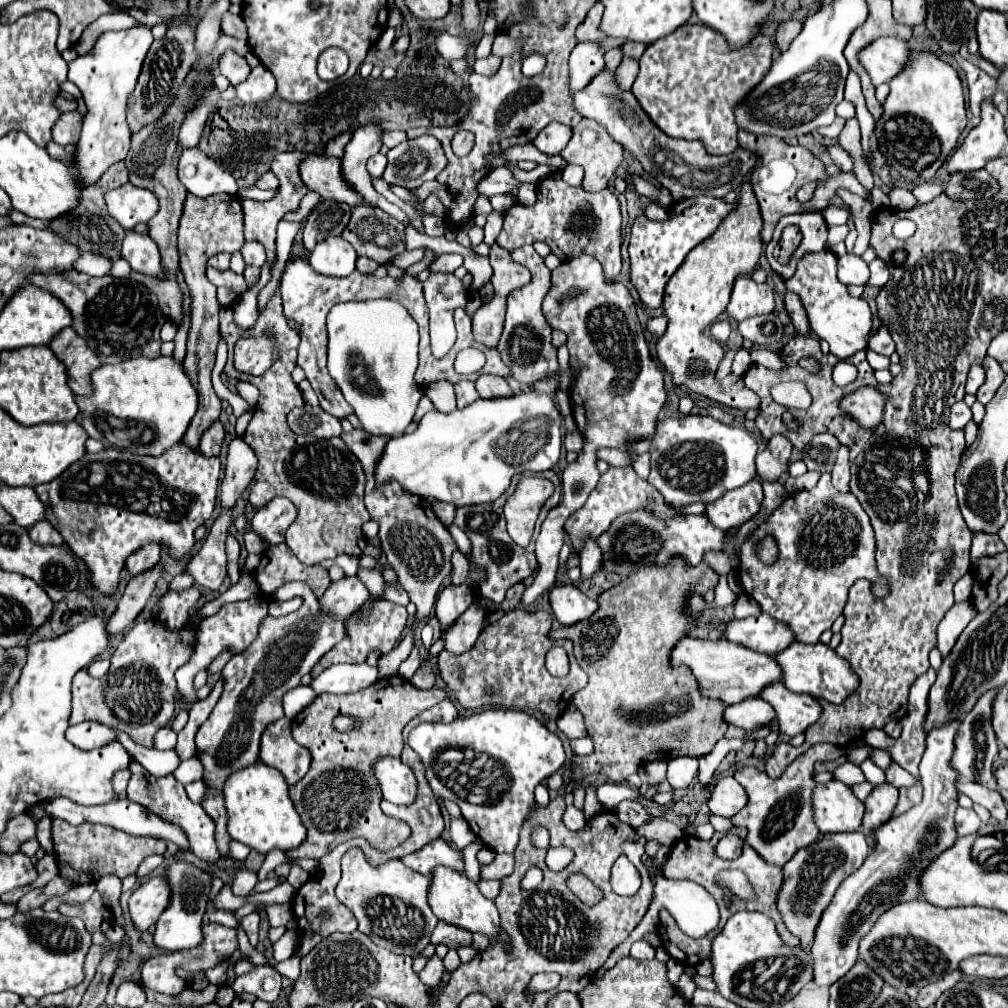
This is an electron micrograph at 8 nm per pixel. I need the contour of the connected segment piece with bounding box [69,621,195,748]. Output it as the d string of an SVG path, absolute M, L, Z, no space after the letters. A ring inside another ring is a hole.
M157 621L137 623L111 657L111 669L103 679L89 677L81 669L73 677L73 711L69 725L81 721L99 721L107 727L123 729L135 743L153 747L155 733L165 727L175 713L175 677L173 673L187 663L195 645L195 629L187 625L181 631L167 631Z

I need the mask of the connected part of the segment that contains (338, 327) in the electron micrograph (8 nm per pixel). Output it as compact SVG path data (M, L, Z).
M393 299L355 301L335 305L327 315L329 349L327 369L353 407L361 427L371 435L403 435L413 421L423 389L415 383L417 323L409 311Z

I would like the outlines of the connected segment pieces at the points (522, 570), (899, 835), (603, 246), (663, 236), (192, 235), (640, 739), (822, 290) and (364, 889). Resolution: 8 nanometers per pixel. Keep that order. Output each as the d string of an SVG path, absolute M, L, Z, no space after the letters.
M548 471L540 475L553 483L554 492L552 496L547 499L539 513L529 547L519 547L519 545L509 537L507 527L505 527L505 517L503 517L505 499L515 491L518 483L518 475L513 476L507 493L501 495L495 503L459 507L457 513L455 513L455 521L453 521L453 523L455 523L459 529L463 529L463 531L467 533L467 537L471 539L471 543L473 543L473 555L471 555L473 565L475 565L477 569L485 571L485 579L481 579L481 581L477 583L477 595L481 595L481 597L485 597L485 599L489 599L489 601L493 601L493 603L497 603L497 605L503 603L505 591L507 591L511 585L515 585L515 583L519 583L519 581L523 581L523 579L527 579L527 577L531 577L531 575L535 573L535 569L537 569L537 559L535 559L535 541L537 535L539 534L547 513L552 508L556 507L561 500L562 484L558 475L555 472Z
M959 719L929 731L927 749L919 765L923 801L901 817L889 819L871 833L875 841L873 851L865 863L839 885L831 905L823 913L811 947L811 955L815 957L815 983L819 987L831 987L857 963L859 939L871 929L871 923L875 923L875 919L895 903L917 899L919 887L915 887L915 875L919 875L919 871L923 871L923 867L935 859L939 851L945 851L951 843L955 843L957 835L953 813L957 809L955 781L959 775L955 775L949 765L955 727L959 727Z
M553 173L537 185L537 203L533 207L515 205L505 213L503 231L495 243L513 251L515 247L543 241L555 255L591 255L603 265L607 281L613 281L621 271L621 223L621 205L613 191L605 187L591 193L563 183L561 175Z
M693 197L693 203L675 203L673 209L669 209L667 221L651 221L647 217L637 217L631 227L631 239L629 239L629 259L631 259L631 283L637 289L641 301L649 309L661 309L663 307L663 293L669 277L677 271L677 267L683 263L685 255L703 239L715 233L723 217L733 209L735 205L725 203L722 198Z
M191 193L185 197L183 205L183 215L179 223L179 257L181 257L181 271L185 275L185 283L189 287L191 295L191 325L189 325L189 341L187 341L187 357L183 361L183 369L187 377L191 379L191 385L199 393L199 407L195 417L191 419L187 433L185 433L185 443L189 447L199 445L199 435L215 421L219 419L221 413L221 399L217 397L213 383L211 383L211 371L215 365L215 351L219 345L219 323L217 323L217 313L221 309L217 297L215 297L215 287L209 283L205 275L205 263L209 257L217 253L234 253L240 251L245 245L243 237L243 209L241 201L235 195L211 195L207 199L199 199Z
M675 559L669 567L643 567L635 575L629 575L619 585L603 591L597 599L599 609L587 619L579 621L577 625L561 627L559 631L551 631L553 637L567 637L575 645L575 659L589 675L589 683L583 691L575 693L571 703L581 711L585 719L587 735L595 743L595 751L587 757L573 757L571 773L573 777L589 777L589 775L605 775L615 783L623 783L629 775L637 773L637 767L655 761L655 759L669 759L679 755L701 757L713 751L715 743L725 735L727 723L723 723L723 703L705 699L699 689L697 681L687 671L687 667L671 667L667 663L669 649L687 635L691 621L697 615L689 615L683 611L685 597L691 589L697 593L705 593L715 589L719 583L719 575L707 565L699 563L697 567L687 567L683 559Z
M825 249L819 253L807 253L799 263L797 271L791 279L785 281L787 291L801 297L803 307L807 311L807 319L811 331L825 339L831 347L831 353L839 359L847 359L849 355L867 347L871 333L871 311L863 297L851 297L847 287L837 279L837 257Z
M353 847L343 857L343 877L337 885L337 899L355 915L359 931L389 951L417 957L427 945L437 921L427 903L429 877L405 867L399 859L371 865L361 847Z

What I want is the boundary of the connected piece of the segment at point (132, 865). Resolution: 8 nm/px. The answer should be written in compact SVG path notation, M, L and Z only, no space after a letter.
M53 819L53 845L59 875L67 879L71 885L95 883L103 875L117 875L119 879L125 879L127 875L133 875L137 871L139 863L145 857L163 855L167 851L163 839L133 837L109 825L95 825L95 823L81 823L73 827L63 819Z

